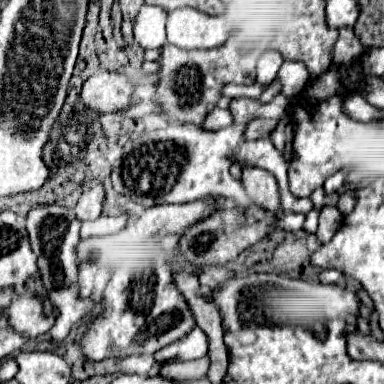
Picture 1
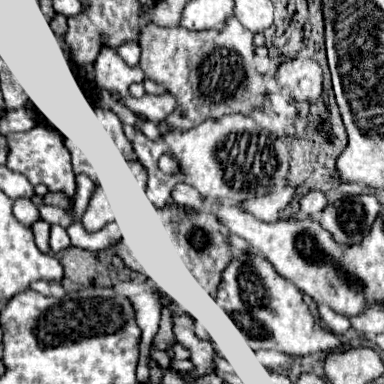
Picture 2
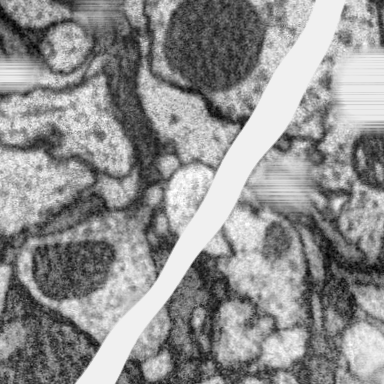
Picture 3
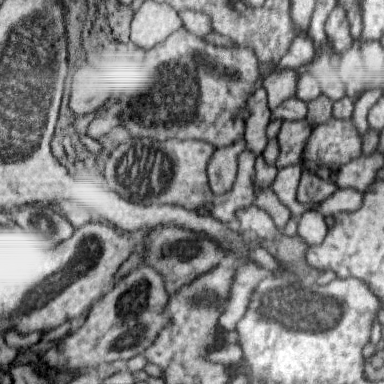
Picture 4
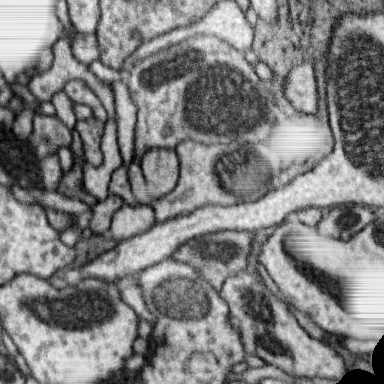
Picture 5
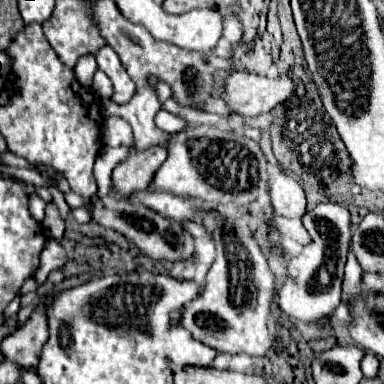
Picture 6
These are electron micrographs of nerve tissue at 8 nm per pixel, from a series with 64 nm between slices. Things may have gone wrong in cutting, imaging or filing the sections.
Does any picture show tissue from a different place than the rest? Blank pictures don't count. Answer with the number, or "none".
3

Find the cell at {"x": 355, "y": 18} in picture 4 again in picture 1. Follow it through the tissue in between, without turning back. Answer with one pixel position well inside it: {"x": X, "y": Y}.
{"x": 380, "y": 13}

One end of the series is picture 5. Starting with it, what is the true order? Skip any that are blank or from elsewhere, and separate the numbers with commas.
5, 4, 2, 1, 6

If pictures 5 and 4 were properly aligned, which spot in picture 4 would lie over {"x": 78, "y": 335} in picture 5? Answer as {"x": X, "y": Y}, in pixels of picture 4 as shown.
{"x": 305, "y": 335}

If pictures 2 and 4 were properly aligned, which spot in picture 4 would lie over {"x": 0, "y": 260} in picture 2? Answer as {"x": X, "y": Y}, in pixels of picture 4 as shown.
{"x": 370, "y": 249}

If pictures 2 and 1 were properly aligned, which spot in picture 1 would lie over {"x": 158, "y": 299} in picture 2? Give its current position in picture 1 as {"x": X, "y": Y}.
{"x": 214, "y": 289}

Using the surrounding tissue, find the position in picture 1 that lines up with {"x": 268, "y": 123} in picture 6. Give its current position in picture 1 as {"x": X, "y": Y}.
{"x": 115, "y": 123}

